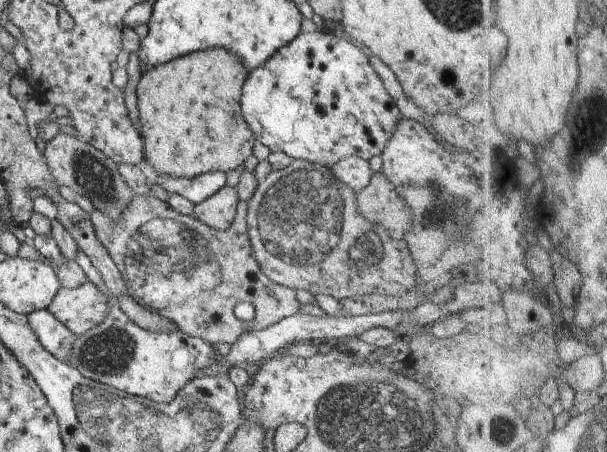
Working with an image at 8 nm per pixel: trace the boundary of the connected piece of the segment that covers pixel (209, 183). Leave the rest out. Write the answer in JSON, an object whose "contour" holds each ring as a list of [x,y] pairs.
{"contour":[[[210,171],[195,177],[177,177],[160,173],[158,183],[170,195],[179,194],[196,206],[226,186],[226,173]]]}

